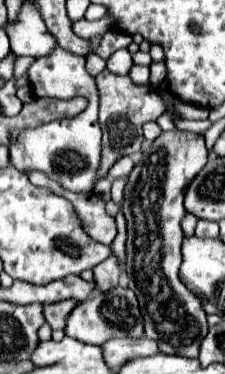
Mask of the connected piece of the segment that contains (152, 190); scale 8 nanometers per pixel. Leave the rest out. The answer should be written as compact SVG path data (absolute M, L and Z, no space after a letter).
M169 131L161 133L151 147L143 149L143 163L135 165L135 169L129 175L129 183L125 185L125 199L123 199L123 213L127 217L127 261L125 271L129 275L129 287L135 291L141 315L145 319L145 335L155 339L159 343L159 349L169 355L181 355L181 357L197 357L199 345L203 337L207 335L207 315L199 303L199 299L183 287L179 281L179 267L181 267L181 219L187 213L183 207L183 195L191 183L191 179L205 167L207 163L207 149L205 139L197 133L185 133L185 131Z

